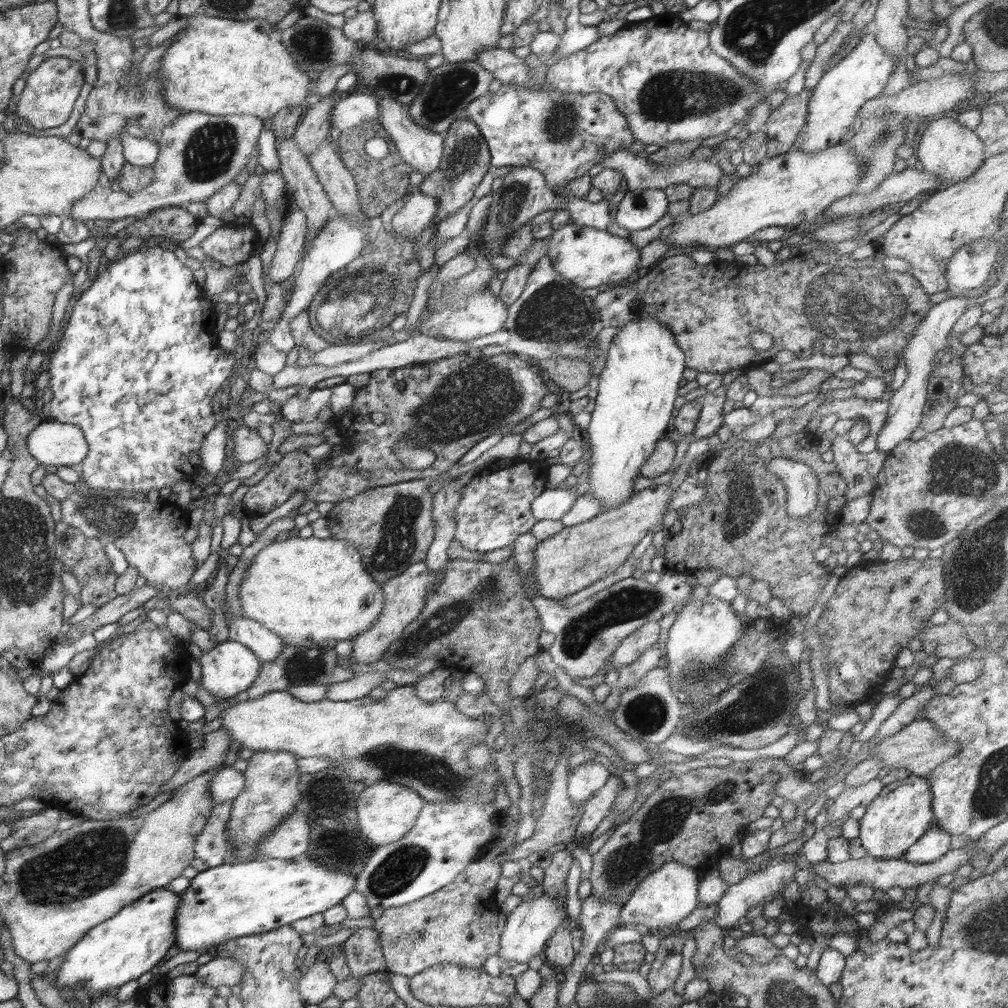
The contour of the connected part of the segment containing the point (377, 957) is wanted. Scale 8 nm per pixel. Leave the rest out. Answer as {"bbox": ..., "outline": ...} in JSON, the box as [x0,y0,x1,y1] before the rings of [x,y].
{"bbox":[341,927,386,977],"outline":[[[372,927],[356,928],[341,948],[352,977],[364,977],[386,971],[386,960],[377,932]]]}

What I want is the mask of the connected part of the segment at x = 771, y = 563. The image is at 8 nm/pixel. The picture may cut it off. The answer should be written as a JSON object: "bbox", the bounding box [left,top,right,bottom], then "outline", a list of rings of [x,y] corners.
{"bbox":[664,431,840,617],"outline":[[[800,431],[798,433],[793,433],[789,436],[782,437],[778,440],[772,440],[771,436],[765,439],[760,439],[758,441],[738,441],[732,447],[728,449],[724,449],[722,453],[714,458],[714,460],[710,460],[710,464],[707,467],[707,478],[704,482],[704,494],[706,497],[702,501],[700,501],[695,506],[690,506],[687,508],[683,508],[678,510],[678,516],[680,522],[682,522],[682,530],[678,532],[676,535],[672,535],[669,537],[668,542],[665,544],[666,552],[664,552],[664,559],[666,559],[666,567],[670,571],[676,571],[679,573],[685,573],[686,575],[693,573],[694,571],[710,571],[710,569],[718,569],[721,572],[721,576],[728,575],[735,578],[742,576],[743,573],[750,574],[753,580],[764,580],[764,582],[768,582],[770,584],[770,592],[772,592],[773,596],[782,600],[784,606],[789,608],[789,610],[794,614],[794,617],[802,616],[807,617],[812,610],[812,607],[817,603],[818,598],[823,590],[824,586],[826,586],[826,582],[831,573],[830,570],[826,569],[822,563],[818,563],[814,558],[814,552],[822,546],[824,541],[824,536],[827,534],[833,533],[837,530],[837,526],[840,524],[839,515],[832,514],[828,511],[828,507],[826,510],[826,506],[818,506],[818,508],[814,509],[814,512],[806,517],[790,517],[786,514],[787,510],[787,490],[786,486],[784,486],[784,482],[776,475],[770,473],[770,471],[765,467],[765,464],[772,460],[772,458],[778,457],[786,457],[791,458],[792,460],[798,462],[805,462],[809,464],[811,467],[813,466],[834,466],[832,462],[825,462],[819,451],[819,443],[821,439],[819,438],[817,433],[811,433]]]}

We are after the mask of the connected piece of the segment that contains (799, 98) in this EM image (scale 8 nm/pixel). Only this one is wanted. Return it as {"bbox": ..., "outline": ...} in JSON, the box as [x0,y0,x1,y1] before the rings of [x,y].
{"bbox":[763,89,812,157],"outline":[[[803,89],[796,96],[787,97],[771,112],[763,127],[767,136],[768,157],[776,157],[794,149],[794,143],[806,126],[811,96],[812,90]]]}

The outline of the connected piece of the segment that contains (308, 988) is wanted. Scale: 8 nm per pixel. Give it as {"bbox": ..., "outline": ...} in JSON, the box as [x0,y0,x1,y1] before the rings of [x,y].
{"bbox":[298,962,338,1005],"outline":[[[316,962],[308,968],[306,974],[301,974],[298,992],[308,1005],[318,1005],[334,993],[337,983],[338,980],[328,968],[328,964]]]}

